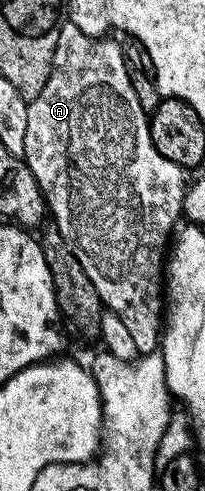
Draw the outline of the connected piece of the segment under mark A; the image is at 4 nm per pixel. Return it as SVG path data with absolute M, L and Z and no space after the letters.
M66 21L60 25L57 48L54 49L49 78L37 97L30 99L27 107L29 128L25 128L25 148L22 157L25 159L28 168L33 172L39 189L43 192L50 217L52 219L55 217L54 229L59 230L64 240L71 245L77 260L81 264L81 268L85 268L85 276L89 276L89 280L93 280L93 288L97 288L104 307L121 318L122 323L126 325L126 330L130 331L130 335L133 336L140 355L154 354L160 349L161 327L165 322L165 294L161 289L161 283L165 278L165 251L168 249L169 239L172 237L173 231L184 213L185 183L183 184L183 174L185 174L185 170L184 167L173 164L171 160L167 160L157 152L151 140L148 115L144 113L137 96L135 96L135 90L131 86L131 80L129 80L127 68L125 68L122 45L109 39L85 36L71 21Z

